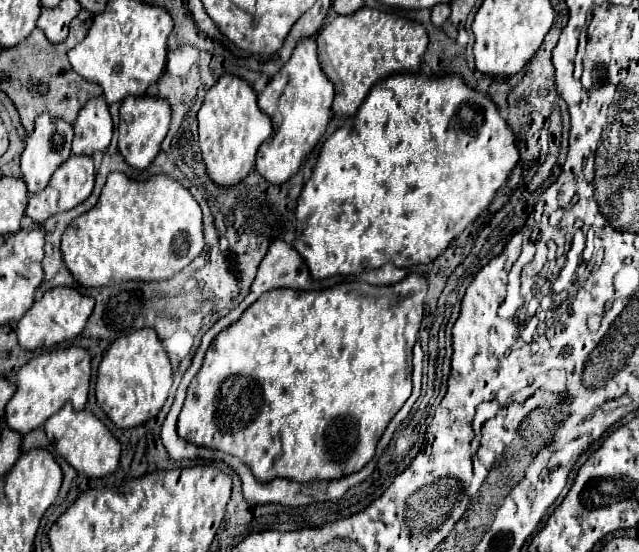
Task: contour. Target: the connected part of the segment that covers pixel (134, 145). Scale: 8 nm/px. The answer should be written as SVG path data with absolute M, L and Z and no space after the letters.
M129 95L121 105L121 121L119 121L119 153L125 157L125 161L135 169L145 169L155 155L159 153L159 147L169 131L171 123L171 109L169 101L161 101L161 97L149 97Z

